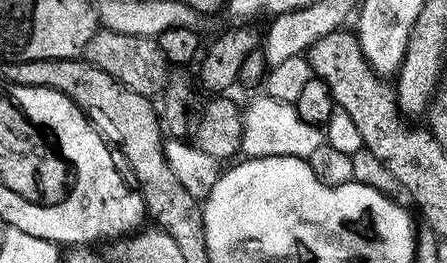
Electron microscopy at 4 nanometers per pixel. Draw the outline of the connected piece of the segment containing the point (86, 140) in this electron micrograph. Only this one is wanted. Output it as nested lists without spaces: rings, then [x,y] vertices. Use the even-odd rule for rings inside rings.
[[[28,86],[28,90],[16,90],[16,96],[22,100],[28,114],[48,128],[54,130],[56,138],[60,140],[60,148],[70,160],[76,164],[78,170],[78,188],[72,196],[62,202],[60,206],[34,206],[36,220],[44,220],[44,239],[57,246],[96,246],[99,240],[108,240],[111,236],[123,237],[132,234],[143,220],[146,220],[144,196],[133,185],[124,181],[122,173],[116,169],[117,157],[107,140],[94,127],[92,121],[66,94],[58,90],[50,90],[44,86]],[[132,187],[132,188],[131,188]],[[94,214],[102,222],[96,222]],[[123,232],[128,232],[124,233]]]

